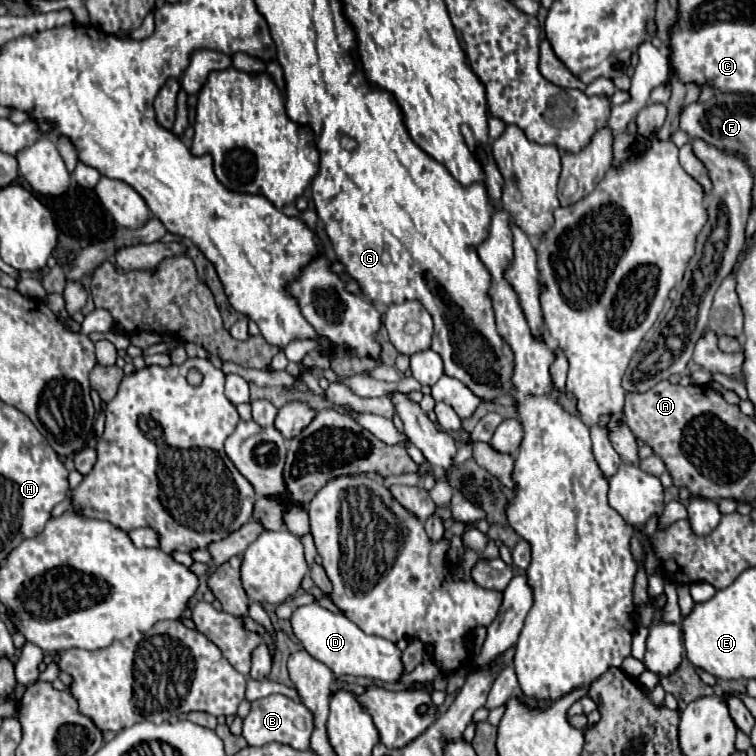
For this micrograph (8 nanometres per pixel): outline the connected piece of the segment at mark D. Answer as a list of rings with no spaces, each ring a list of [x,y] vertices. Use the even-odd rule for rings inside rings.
[[[309,604],[309,606],[297,608],[291,616],[291,626],[293,626],[295,636],[301,640],[303,648],[313,658],[317,658],[319,662],[329,666],[333,670],[333,674],[337,674],[337,676],[353,674],[353,676],[363,676],[363,678],[373,678],[373,680],[393,684],[393,682],[399,682],[405,672],[403,662],[401,662],[401,650],[393,642],[365,634],[347,616],[333,614],[325,608],[321,608],[319,604]]]

